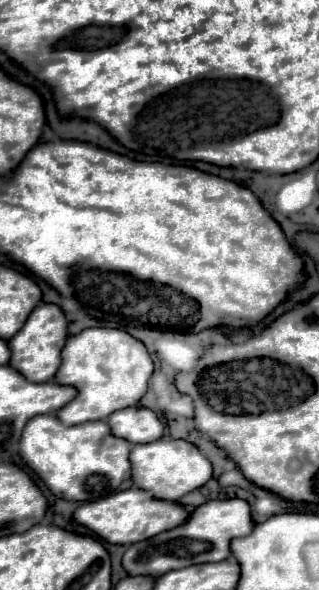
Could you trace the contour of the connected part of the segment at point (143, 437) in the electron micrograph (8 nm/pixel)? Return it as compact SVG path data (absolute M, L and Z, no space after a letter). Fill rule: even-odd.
M142 405L120 409L108 417L108 425L116 437L122 437L130 443L152 443L164 435L164 423L160 417Z

